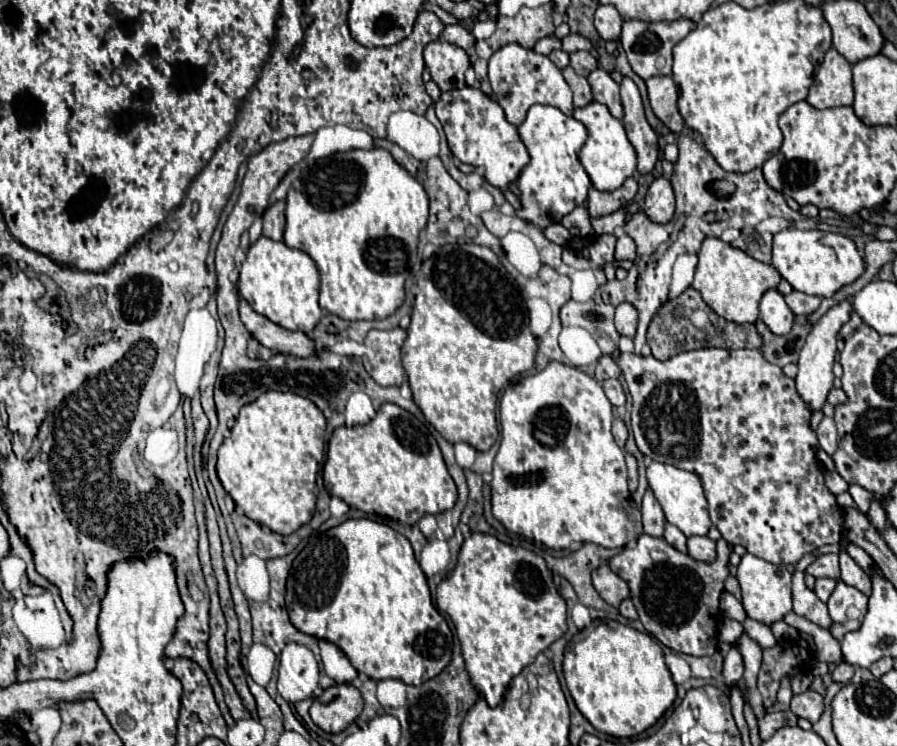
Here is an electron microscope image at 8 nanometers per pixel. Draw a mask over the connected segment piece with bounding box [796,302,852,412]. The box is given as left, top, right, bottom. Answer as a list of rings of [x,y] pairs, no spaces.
[[[840,302],[838,306],[830,308],[826,312],[826,316],[820,318],[820,322],[814,324],[812,332],[806,338],[804,348],[800,350],[800,360],[798,360],[798,376],[796,376],[796,390],[800,394],[800,398],[806,402],[806,406],[810,408],[810,412],[818,412],[822,410],[822,406],[826,404],[828,392],[832,390],[832,382],[834,382],[834,356],[836,356],[836,336],[840,332],[840,328],[848,322],[852,312],[850,302]]]

